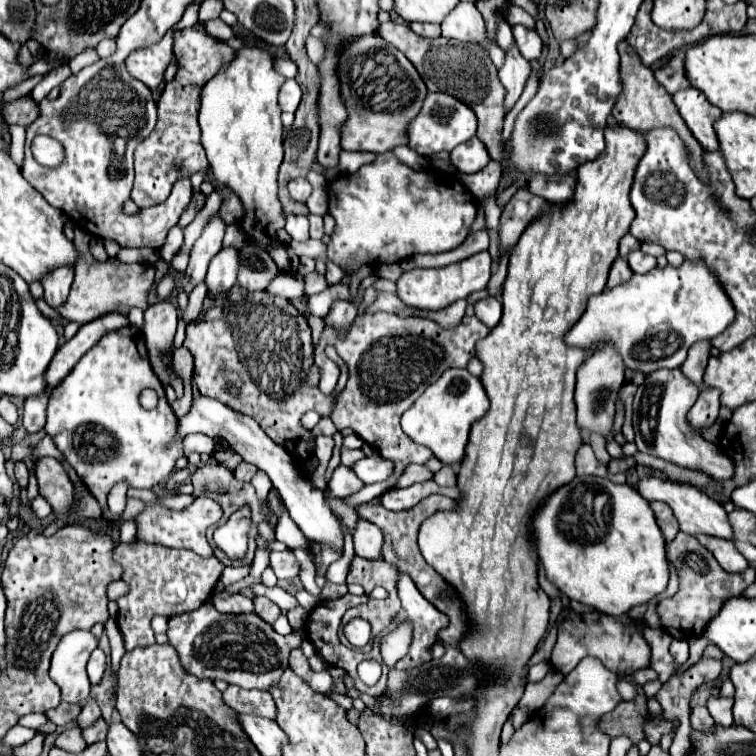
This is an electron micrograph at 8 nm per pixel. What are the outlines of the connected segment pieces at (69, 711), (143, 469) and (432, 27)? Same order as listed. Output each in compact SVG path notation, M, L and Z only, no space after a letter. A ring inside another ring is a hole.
M60 701L60 705L58 705L56 709L50 709L50 711L46 713L46 717L48 717L52 723L56 723L58 727L62 727L62 725L74 721L74 719L80 715L80 711L82 711L82 707L80 707L78 703Z
M134 325L108 331L98 341L98 345L92 347L80 359L80 363L76 363L68 377L52 391L46 415L48 419L44 431L54 439L62 455L66 455L68 465L74 467L88 491L100 503L102 511L106 511L108 493L118 481L124 481L128 487L134 489L152 489L154 485L164 483L174 473L176 461L184 455L184 437L178 435L178 417L166 401L160 379L152 371L142 331ZM146 387L158 387L158 407L152 411L144 409L138 401L140 393Z
M410 23L410 27L424 37L440 37L440 25L436 23Z

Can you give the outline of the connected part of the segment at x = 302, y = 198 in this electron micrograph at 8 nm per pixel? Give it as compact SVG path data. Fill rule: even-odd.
M298 177L298 179L292 179L292 181L288 183L288 191L290 191L290 197L292 197L294 201L306 203L306 199L308 199L310 193L312 193L312 187L310 187L310 183L308 183L304 177Z

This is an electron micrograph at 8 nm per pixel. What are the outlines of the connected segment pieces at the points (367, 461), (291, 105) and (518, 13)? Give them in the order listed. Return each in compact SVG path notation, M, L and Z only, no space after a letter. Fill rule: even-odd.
M374 453L372 457L364 457L360 461L356 461L352 465L352 471L364 481L364 483L378 483L388 479L388 475L392 473L394 465L386 459L382 459L378 453Z
M288 79L288 81L282 85L280 95L278 95L280 109L294 113L294 111L298 109L298 105L300 105L300 97L302 97L300 85L298 85L294 79Z
M512 5L512 7L508 7L508 9L510 9L510 11L508 11L506 19L508 19L510 25L522 23L522 25L526 25L526 27L530 27L530 29L536 29L536 19L530 17L524 9L520 9L520 7L516 7L516 5Z

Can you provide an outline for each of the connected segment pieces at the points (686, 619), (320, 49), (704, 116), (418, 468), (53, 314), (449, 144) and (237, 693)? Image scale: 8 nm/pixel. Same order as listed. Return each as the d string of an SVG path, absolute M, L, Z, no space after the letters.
M682 531L674 541L666 545L666 557L676 567L680 589L670 599L662 599L656 607L656 613L662 621L664 631L674 639L694 641L702 637L706 625L712 621L712 617L718 615L724 601L732 595L740 595L750 583L754 583L754 567L748 567L742 573L728 573L718 565L710 551L706 551L692 535L686 535Z
M310 35L308 41L306 41L306 49L308 49L308 57L318 65L320 59L324 57L324 45L322 45L318 39L314 39L314 37Z
M684 89L672 95L674 105L678 107L682 119L686 121L692 135L706 151L718 151L718 139L712 129L712 123L722 115L720 109L708 103L704 93L698 89Z
M408 465L404 469L404 473L398 477L394 489L400 489L400 487L410 487L412 483L418 483L418 481L428 481L432 479L432 473L424 467L424 465Z
M36 299L36 305L39 308L39 310L43 313L44 316L46 316L49 319L55 319L63 326L66 326L69 321L66 321L65 319L62 319L58 312L51 308L44 299Z
M428 93L420 113L408 125L408 147L424 157L440 151L452 151L456 145L476 137L476 123L478 121L472 109L468 109L468 105L460 103L456 97L448 93Z
M228 685L228 689L222 693L222 699L236 713L252 713L268 719L276 717L276 707L268 691L248 691L240 689L238 685Z

